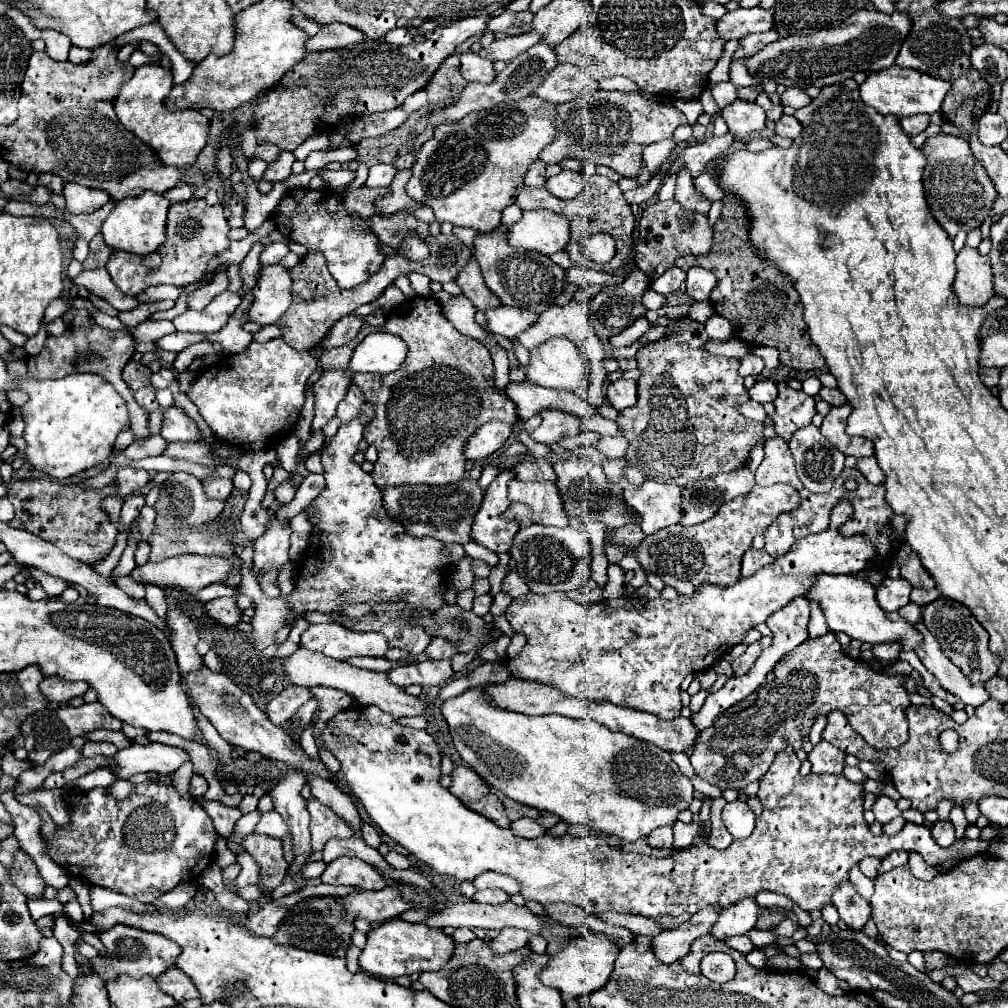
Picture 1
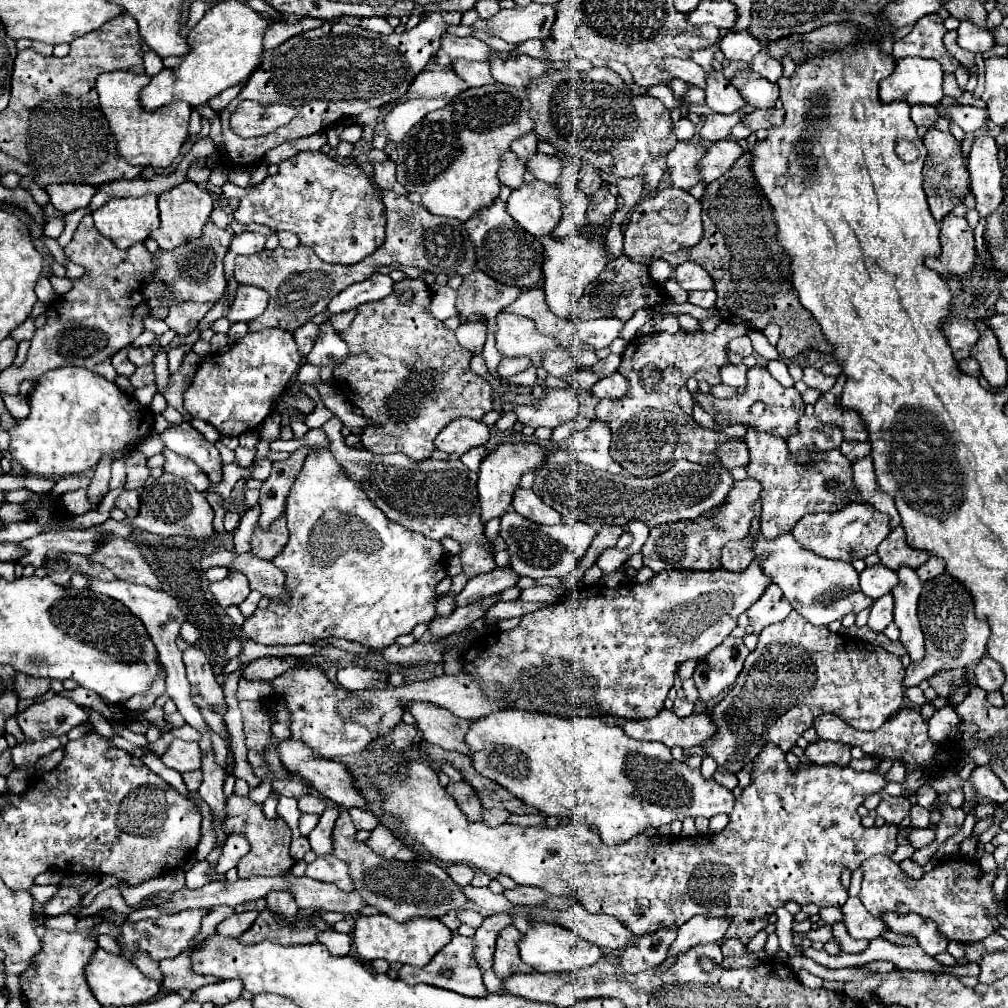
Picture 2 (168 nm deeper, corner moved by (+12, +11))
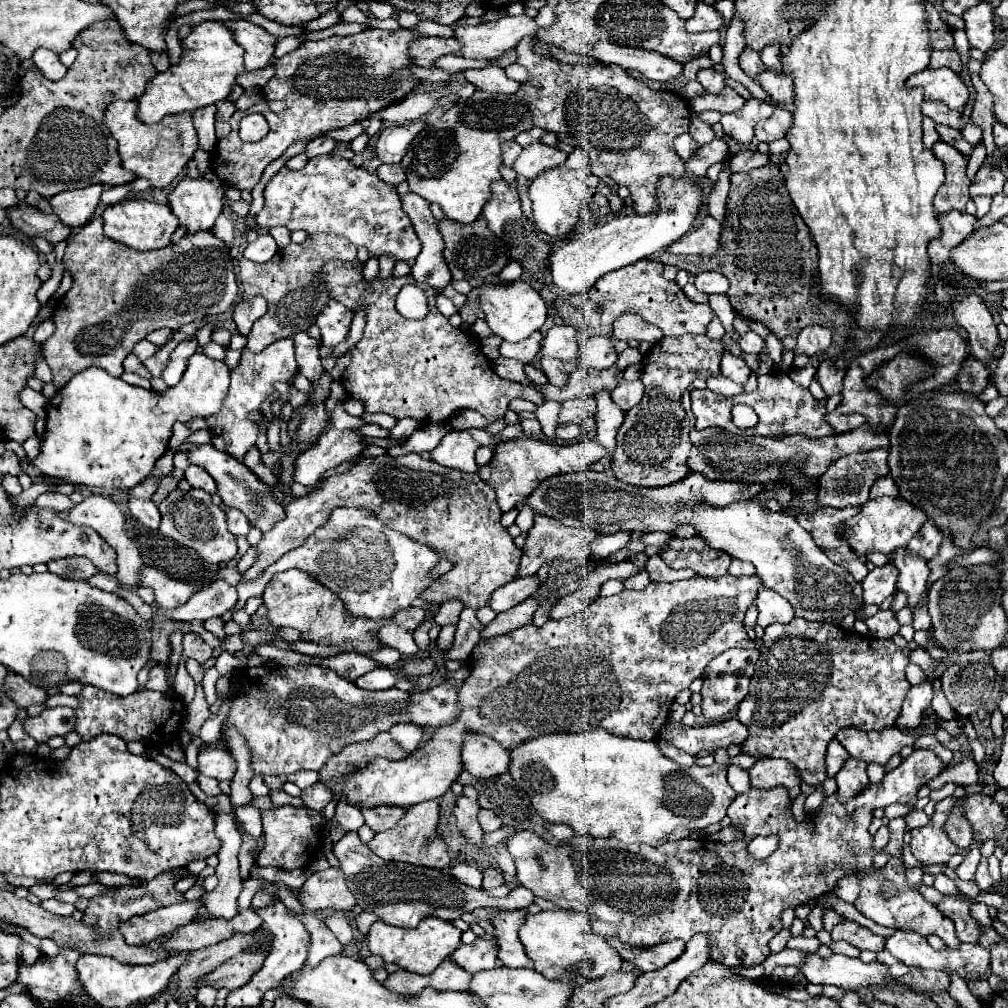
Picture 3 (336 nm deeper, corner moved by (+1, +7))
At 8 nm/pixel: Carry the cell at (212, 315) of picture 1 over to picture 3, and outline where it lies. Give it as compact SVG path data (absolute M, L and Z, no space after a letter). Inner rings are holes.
M192 338L192 340L180 342L180 344L174 348L174 352L170 354L170 362L168 362L168 366L164 368L164 372L162 372L162 380L164 380L168 386L176 386L176 384L180 382L180 378L182 378L182 374L184 374L184 370L186 370L188 358L194 354L196 346L198 346L198 342Z

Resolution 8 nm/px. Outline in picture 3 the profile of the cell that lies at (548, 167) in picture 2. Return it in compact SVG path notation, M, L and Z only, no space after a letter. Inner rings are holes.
M534 142L526 148L522 148L520 156L514 162L514 170L518 176L524 176L528 180L534 180L540 172L550 170L558 164L566 162L566 152L562 152L560 148L554 146L546 146L542 142Z

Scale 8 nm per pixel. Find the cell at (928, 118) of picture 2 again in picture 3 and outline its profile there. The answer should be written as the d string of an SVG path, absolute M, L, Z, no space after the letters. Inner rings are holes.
M938 124L938 126L936 126L936 130L938 130L938 134L940 134L940 140L942 140L942 142L946 142L946 144L954 146L958 152L962 152L966 158L970 158L970 154L972 154L972 150L974 150L974 146L972 146L970 142L966 142L966 140L964 140L964 136L962 136L962 132L960 132L960 130L954 130L954 128L950 128L950 126L942 126L942 124Z

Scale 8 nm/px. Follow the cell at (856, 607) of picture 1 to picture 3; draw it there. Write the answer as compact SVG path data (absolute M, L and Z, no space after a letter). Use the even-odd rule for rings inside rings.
M754 500L732 502L724 508L710 506L710 504L696 504L696 506L678 504L678 506L680 510L674 516L676 524L690 524L696 530L696 536L700 536L710 548L722 550L736 560L752 562L764 586L782 594L792 604L794 614L798 618L814 620L814 622L824 622L828 618L844 618L846 614L854 614L862 604L860 582L856 582L848 572L842 572L842 568L838 568L832 560L828 560L826 554L822 554L822 550L814 544L812 536L802 526L798 526L798 522L792 516L784 512L764 512L762 504Z

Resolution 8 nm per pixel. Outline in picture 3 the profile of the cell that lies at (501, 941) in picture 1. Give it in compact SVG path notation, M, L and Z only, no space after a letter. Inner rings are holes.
M476 938L472 944L462 944L450 960L464 968L466 972L480 972L480 970L490 970L496 968L496 942L494 940L482 940Z

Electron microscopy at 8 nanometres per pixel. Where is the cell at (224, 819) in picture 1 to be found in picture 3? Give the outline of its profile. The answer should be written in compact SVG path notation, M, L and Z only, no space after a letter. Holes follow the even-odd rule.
M280 806L262 812L263 833L266 834L265 847L257 857L259 867L274 867L280 870L306 868L312 860L312 850L318 840L322 840L322 814L306 806Z

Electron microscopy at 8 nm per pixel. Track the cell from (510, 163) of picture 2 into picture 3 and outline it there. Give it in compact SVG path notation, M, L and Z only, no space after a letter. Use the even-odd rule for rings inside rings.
M514 140L504 142L504 144L502 144L502 160L504 160L504 164L506 164L506 166L512 166L514 160L518 158L518 152L520 152L520 150L522 150L522 148L520 148Z

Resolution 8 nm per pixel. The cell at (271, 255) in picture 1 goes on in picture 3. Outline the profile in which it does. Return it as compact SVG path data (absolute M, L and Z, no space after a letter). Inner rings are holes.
M270 234L258 236L254 242L250 242L244 250L244 258L252 262L268 262L278 252L278 246Z

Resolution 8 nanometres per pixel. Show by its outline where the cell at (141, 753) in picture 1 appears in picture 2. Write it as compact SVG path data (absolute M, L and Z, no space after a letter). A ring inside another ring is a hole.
M175 738L161 756L161 762L177 772L197 770L201 768L201 748L197 742L185 742L181 738Z

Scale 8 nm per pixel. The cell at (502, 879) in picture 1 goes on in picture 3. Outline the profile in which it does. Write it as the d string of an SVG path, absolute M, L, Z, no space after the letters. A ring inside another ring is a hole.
M456 864L452 866L452 874L458 882L466 884L466 886L472 886L472 888L480 888L482 884L482 872L470 864Z

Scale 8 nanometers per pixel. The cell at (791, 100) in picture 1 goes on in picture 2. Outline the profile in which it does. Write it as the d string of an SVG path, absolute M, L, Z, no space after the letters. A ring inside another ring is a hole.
M759 52L751 64L753 72L761 74L769 82L777 82L781 78L781 64L777 60L771 60L771 56L767 56L765 52Z

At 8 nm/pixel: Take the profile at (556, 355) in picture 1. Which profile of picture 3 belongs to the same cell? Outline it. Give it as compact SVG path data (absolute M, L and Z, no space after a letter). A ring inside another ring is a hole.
M500 282L500 284L484 284L480 290L480 306L486 314L486 322L494 334L502 336L506 342L520 342L528 338L536 328L540 330L546 320L546 304L540 294L526 282Z

